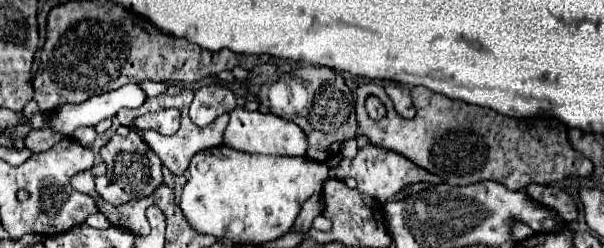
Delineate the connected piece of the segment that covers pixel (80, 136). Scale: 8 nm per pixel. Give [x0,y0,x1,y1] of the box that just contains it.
[73,128,97,146]

